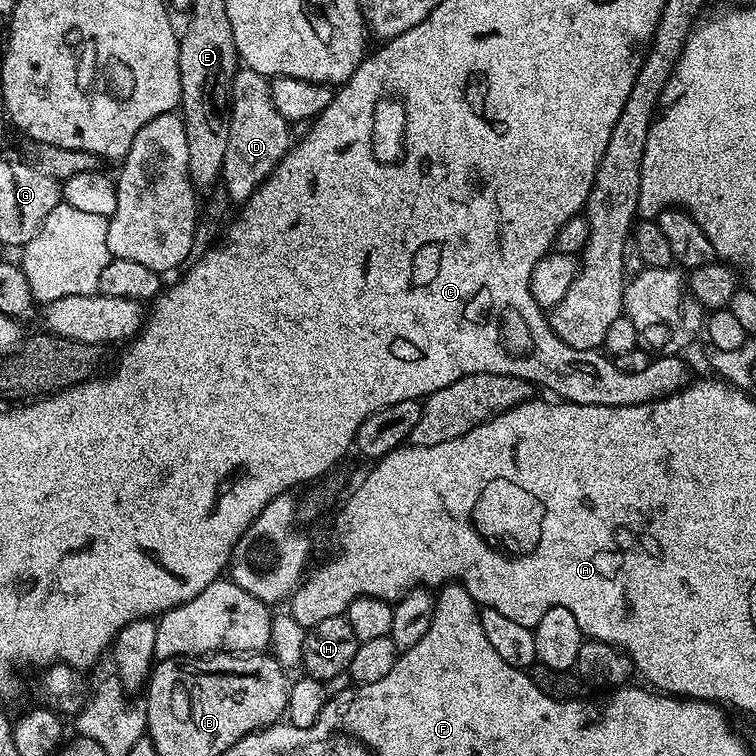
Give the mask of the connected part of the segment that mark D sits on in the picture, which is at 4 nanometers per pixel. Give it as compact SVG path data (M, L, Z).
M241 67L232 80L230 109L229 142L226 147L222 187L224 186L223 191L229 201L243 202L251 198L254 190L258 190L260 183L280 165L287 154L290 147L290 125L282 118L282 114L278 114L278 110L274 110L269 77L249 68Z

